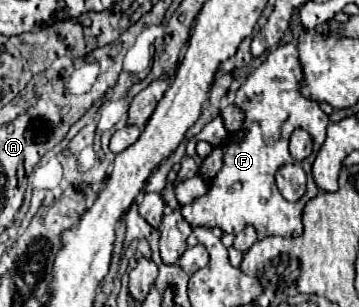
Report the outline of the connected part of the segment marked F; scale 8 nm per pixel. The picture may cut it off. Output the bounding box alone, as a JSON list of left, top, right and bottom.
[181,43,329,237]

